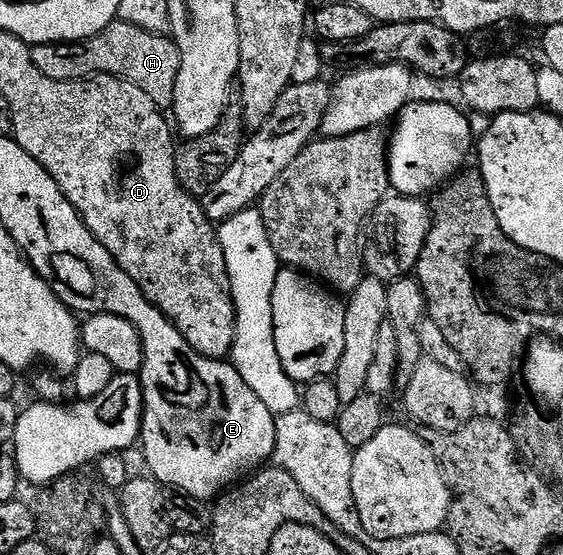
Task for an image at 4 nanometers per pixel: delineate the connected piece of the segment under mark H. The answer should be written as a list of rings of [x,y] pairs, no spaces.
[[[122,20],[110,22],[98,35],[79,43],[53,43],[31,46],[34,67],[55,81],[82,81],[93,75],[122,77],[142,87],[150,99],[162,111],[171,110],[174,103],[174,87],[178,83],[180,52],[171,36],[151,33],[137,25]]]

